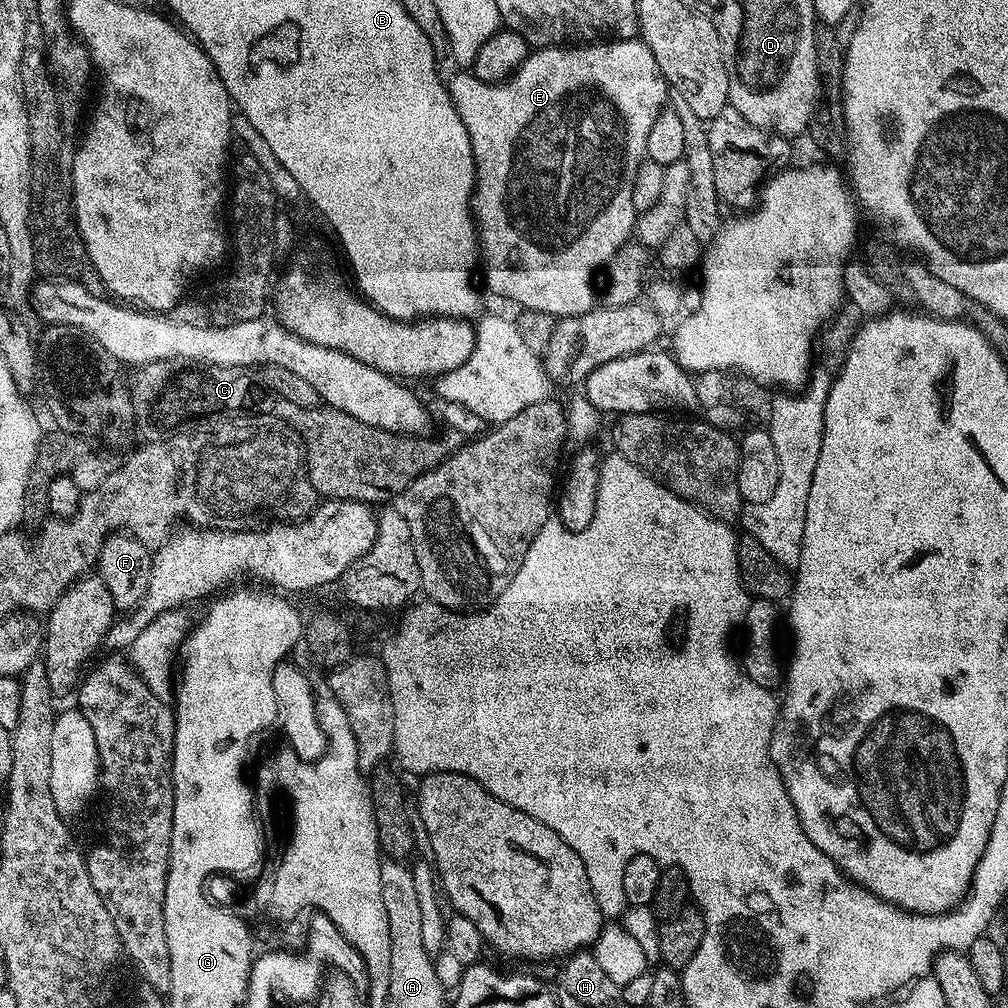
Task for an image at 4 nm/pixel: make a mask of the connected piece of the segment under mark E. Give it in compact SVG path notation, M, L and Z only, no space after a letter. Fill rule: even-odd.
M639 39L619 40L615 44L610 42L597 42L587 46L557 46L555 48L544 48L533 51L524 60L524 64L518 71L502 84L487 84L479 80L471 71L460 70L455 76L446 81L448 85L448 93L454 102L454 110L458 110L458 118L462 118L462 122L466 126L466 134L470 138L470 146L474 150L474 162L476 163L476 194L474 197L474 219L478 229L478 243L480 246L480 254L482 257L482 280L488 283L488 288L496 296L501 296L504 300L513 300L516 304L521 304L520 308L529 312L541 312L542 314L550 314L557 318L566 316L581 316L592 311L598 300L598 288L592 285L592 279L596 276L599 268L607 269L622 249L633 239L638 213L634 206L634 180L638 178L638 166L647 157L646 138L650 138L650 130L654 130L654 122L660 117L661 112L665 111L666 105L669 103L669 86L664 81L664 75L658 70L658 62L654 62L654 54L650 54L650 50ZM600 76L609 76L612 80L624 80L624 108L620 104L612 104L607 108L606 105L600 104Z

